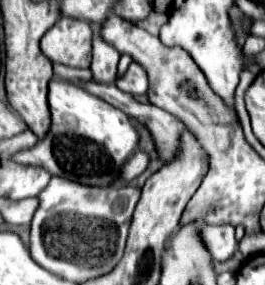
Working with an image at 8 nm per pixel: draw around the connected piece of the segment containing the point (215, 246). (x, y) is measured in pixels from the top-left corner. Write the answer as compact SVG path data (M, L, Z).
M199 225L199 237L215 261L231 259L237 251L235 229L229 225Z

